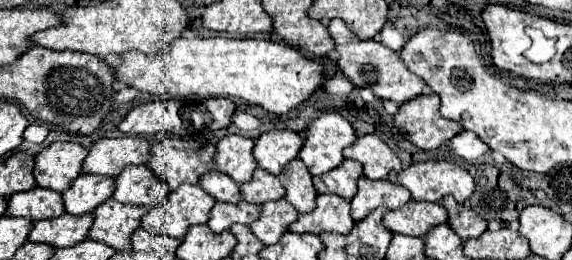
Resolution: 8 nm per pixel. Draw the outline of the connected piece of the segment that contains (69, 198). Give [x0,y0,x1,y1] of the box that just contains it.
[62,175,116,215]

